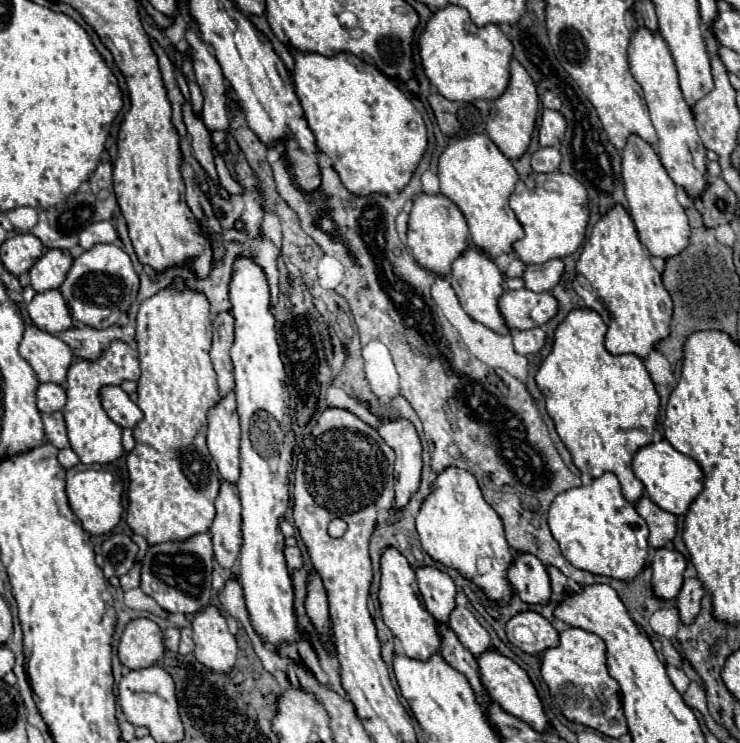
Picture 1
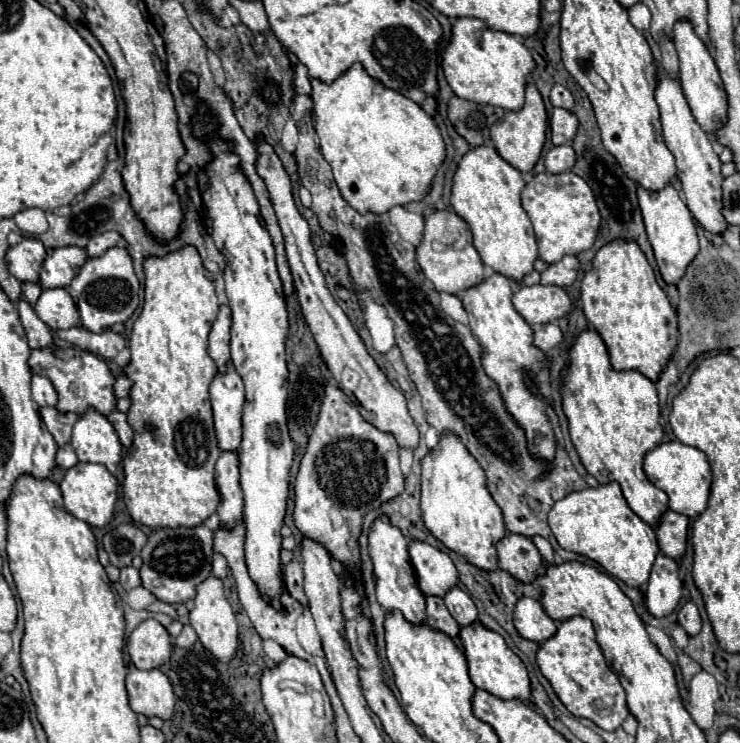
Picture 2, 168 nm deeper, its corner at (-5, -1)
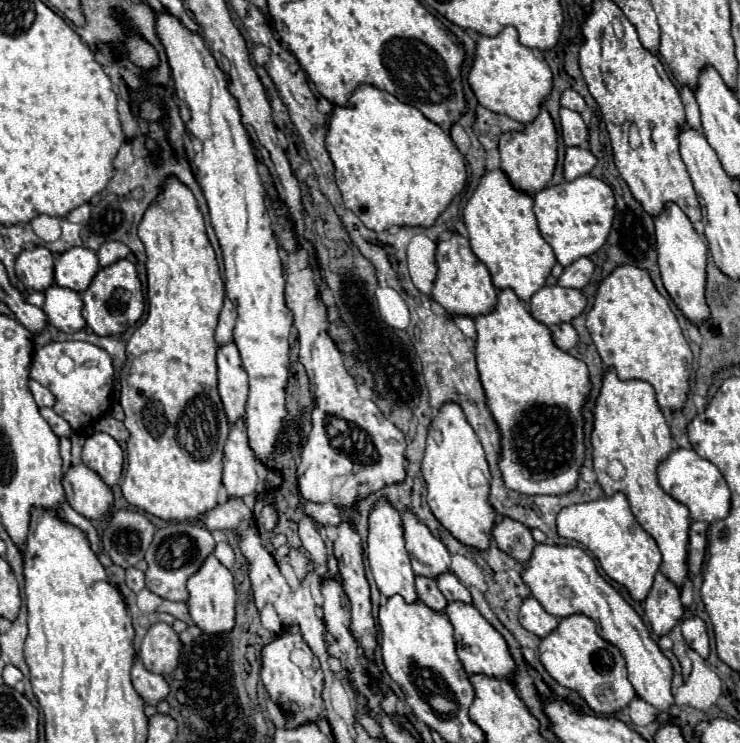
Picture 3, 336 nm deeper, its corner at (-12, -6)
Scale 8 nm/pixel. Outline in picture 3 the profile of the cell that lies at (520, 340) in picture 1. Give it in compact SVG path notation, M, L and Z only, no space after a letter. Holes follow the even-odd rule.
M564 322L564 324L554 326L552 328L552 334L554 334L556 346L562 348L562 350L570 350L578 342L578 334L576 334L576 330L574 330L574 326L570 322Z

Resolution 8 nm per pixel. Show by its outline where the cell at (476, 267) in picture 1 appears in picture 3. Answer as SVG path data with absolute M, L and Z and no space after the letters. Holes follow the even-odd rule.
M508 288L498 292L498 304L492 314L476 318L476 368L484 386L488 410L500 430L500 454L498 468L504 478L504 486L520 494L554 494L564 496L576 490L580 468L584 464L584 418L582 406L592 390L588 366L560 350L554 344L552 330L534 320L528 306Z

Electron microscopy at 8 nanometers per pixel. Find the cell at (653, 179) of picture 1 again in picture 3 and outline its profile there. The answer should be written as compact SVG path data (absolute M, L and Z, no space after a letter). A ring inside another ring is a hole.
M666 204L664 212L654 218L656 224L656 246L658 246L658 266L662 274L662 284L678 310L694 324L700 326L700 322L708 320L708 304L706 304L706 258L708 248L704 240L694 230L692 222L686 218L686 214L676 204Z

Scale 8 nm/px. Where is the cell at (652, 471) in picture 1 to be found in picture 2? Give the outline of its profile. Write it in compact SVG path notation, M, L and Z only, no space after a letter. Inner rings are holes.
M667 441L667 443L657 445L655 449L651 449L645 455L643 469L645 469L647 479L655 487L659 487L667 493L671 511L693 519L699 515L699 511L703 511L707 507L709 487L711 487L711 469L709 469L709 463L707 463L707 457L703 451L683 445L679 441Z

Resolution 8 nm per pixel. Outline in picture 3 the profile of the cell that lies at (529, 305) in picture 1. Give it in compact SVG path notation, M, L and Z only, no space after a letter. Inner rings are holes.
M544 286L530 300L530 312L536 320L554 326L570 322L586 308L586 296L574 288Z

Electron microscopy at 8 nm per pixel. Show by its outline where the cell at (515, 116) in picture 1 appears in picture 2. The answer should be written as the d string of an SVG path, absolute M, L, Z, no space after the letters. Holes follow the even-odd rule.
M529 81L525 87L525 105L519 111L505 111L505 117L491 127L491 139L495 143L497 153L507 163L511 163L521 173L527 173L535 167L541 155L541 149L545 143L545 129L547 129L547 111L545 111L541 93L537 91L535 83Z

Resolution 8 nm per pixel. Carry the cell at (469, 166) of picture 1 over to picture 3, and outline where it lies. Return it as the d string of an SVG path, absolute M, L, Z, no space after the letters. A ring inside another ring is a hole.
M502 170L486 172L464 208L464 224L470 232L472 252L490 270L492 284L498 290L512 288L524 302L538 292L556 264L552 246L540 236L536 216L532 212L532 198L516 190Z

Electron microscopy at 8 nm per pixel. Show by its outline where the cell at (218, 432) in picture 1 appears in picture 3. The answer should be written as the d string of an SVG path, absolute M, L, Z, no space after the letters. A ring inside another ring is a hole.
M234 342L218 348L218 392L230 424L244 416L248 398L248 376Z

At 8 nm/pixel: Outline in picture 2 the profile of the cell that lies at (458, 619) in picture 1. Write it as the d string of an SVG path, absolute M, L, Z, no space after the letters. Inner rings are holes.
M459 587L451 589L445 595L445 607L449 609L451 617L459 623L459 627L469 627L469 625L473 625L477 621L477 607L475 607L475 603Z

